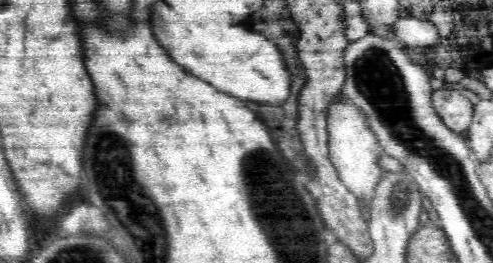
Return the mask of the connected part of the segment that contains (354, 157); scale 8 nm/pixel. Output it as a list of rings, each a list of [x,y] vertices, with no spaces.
[[[339,96],[329,106],[328,151],[330,161],[337,169],[341,182],[358,198],[358,201],[369,202],[375,198],[375,186],[383,178],[386,170],[379,166],[379,156],[383,156],[383,147],[376,141],[376,135],[367,128],[367,117],[360,113],[348,100],[347,96]]]

